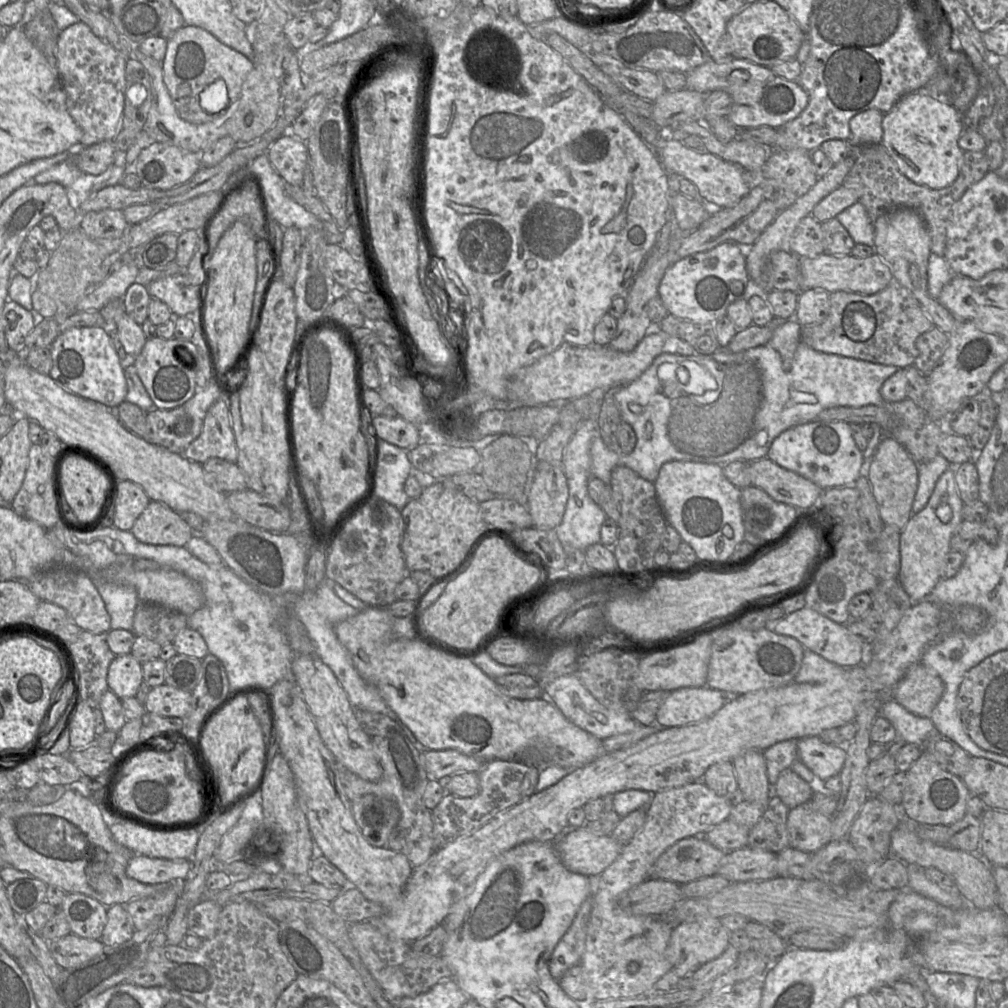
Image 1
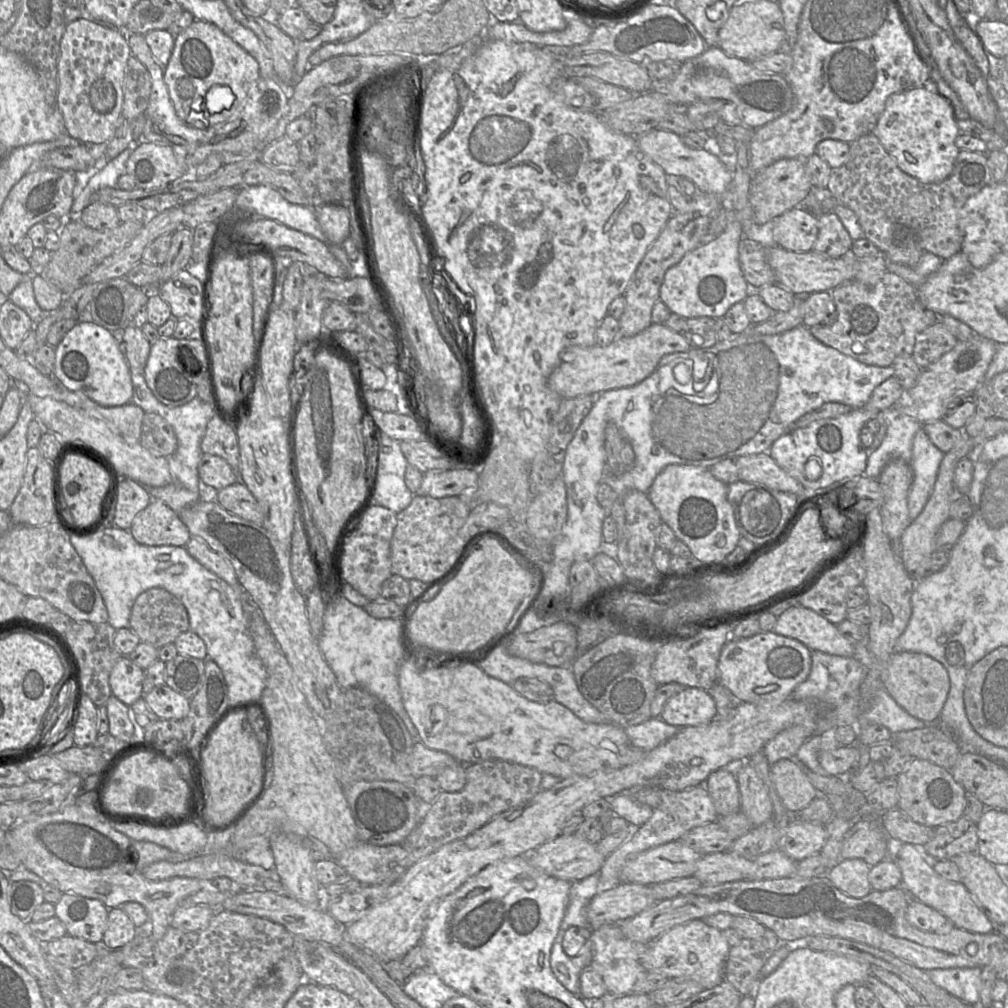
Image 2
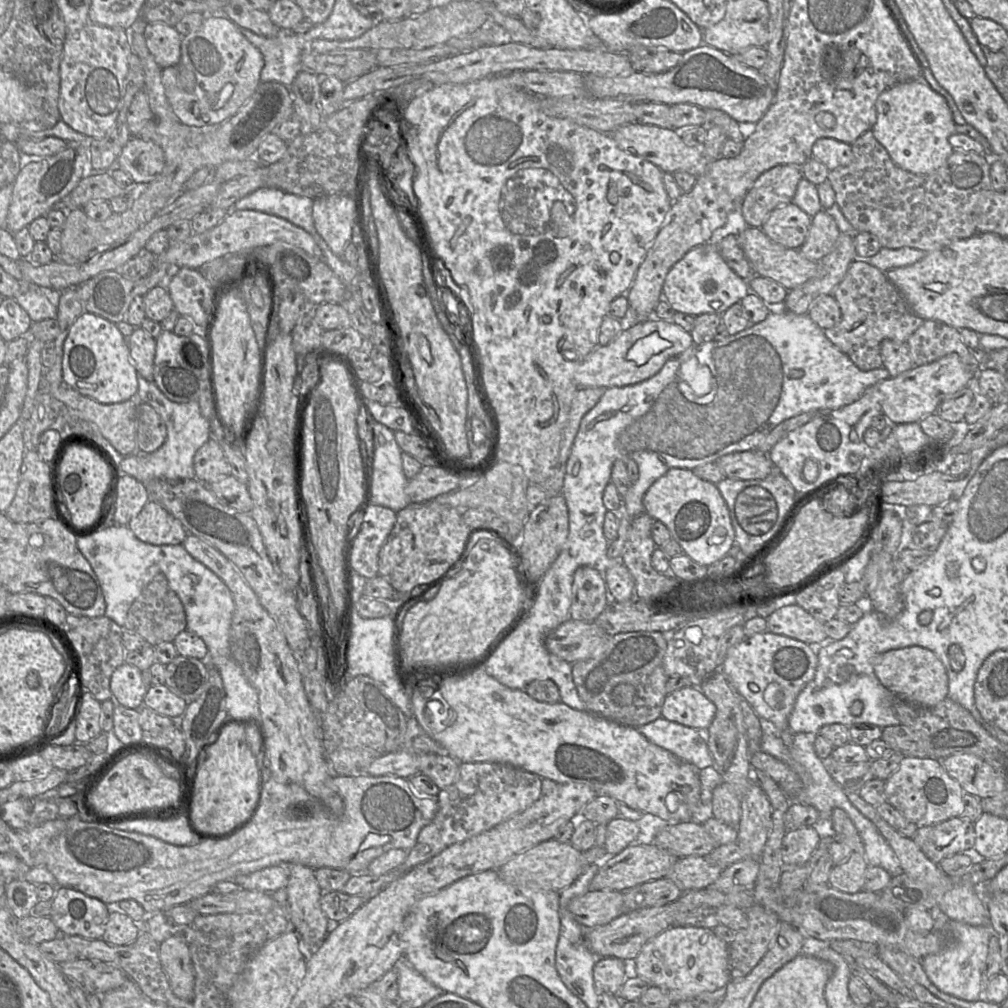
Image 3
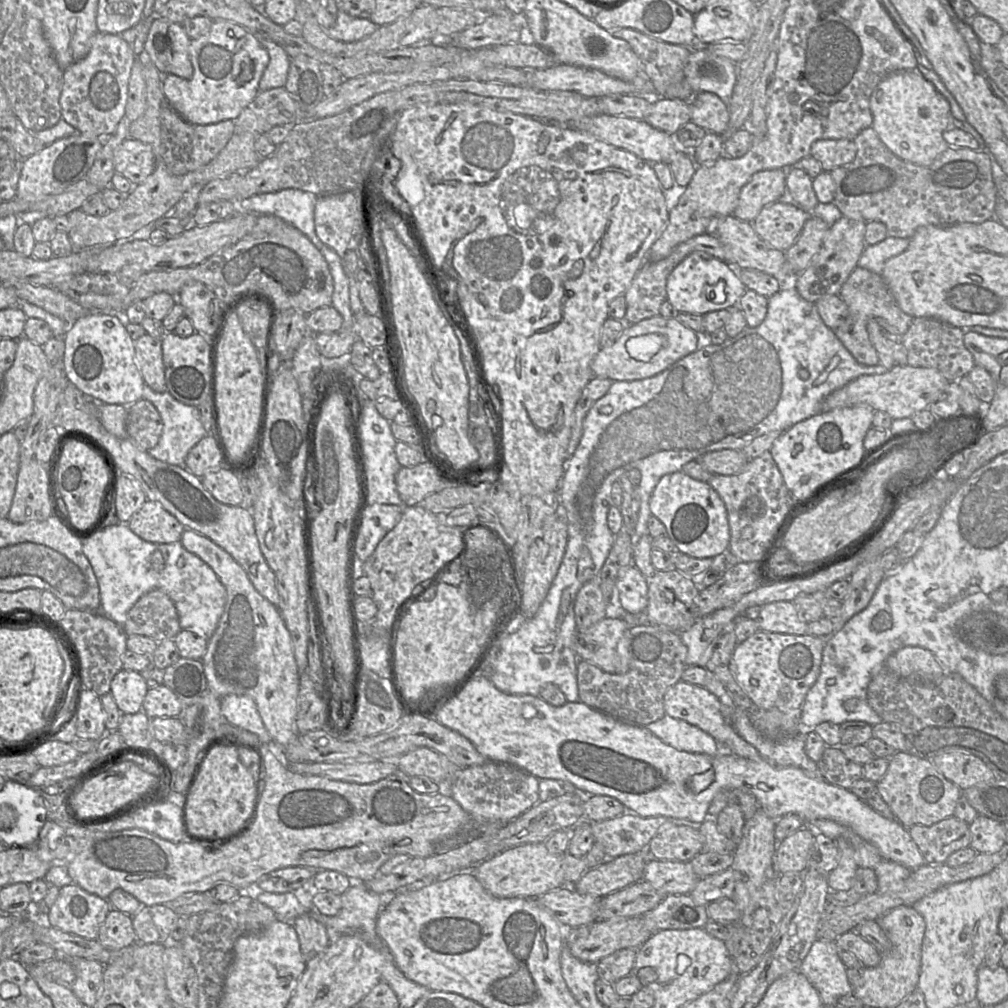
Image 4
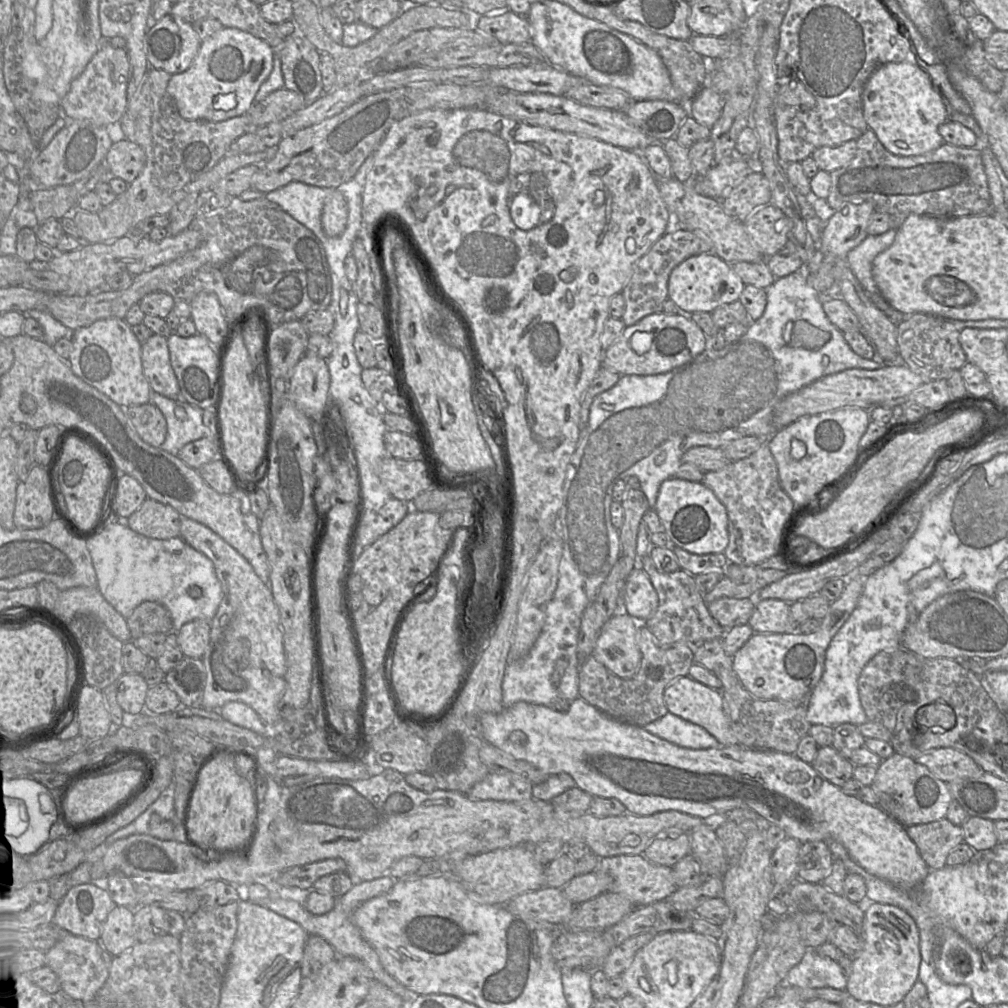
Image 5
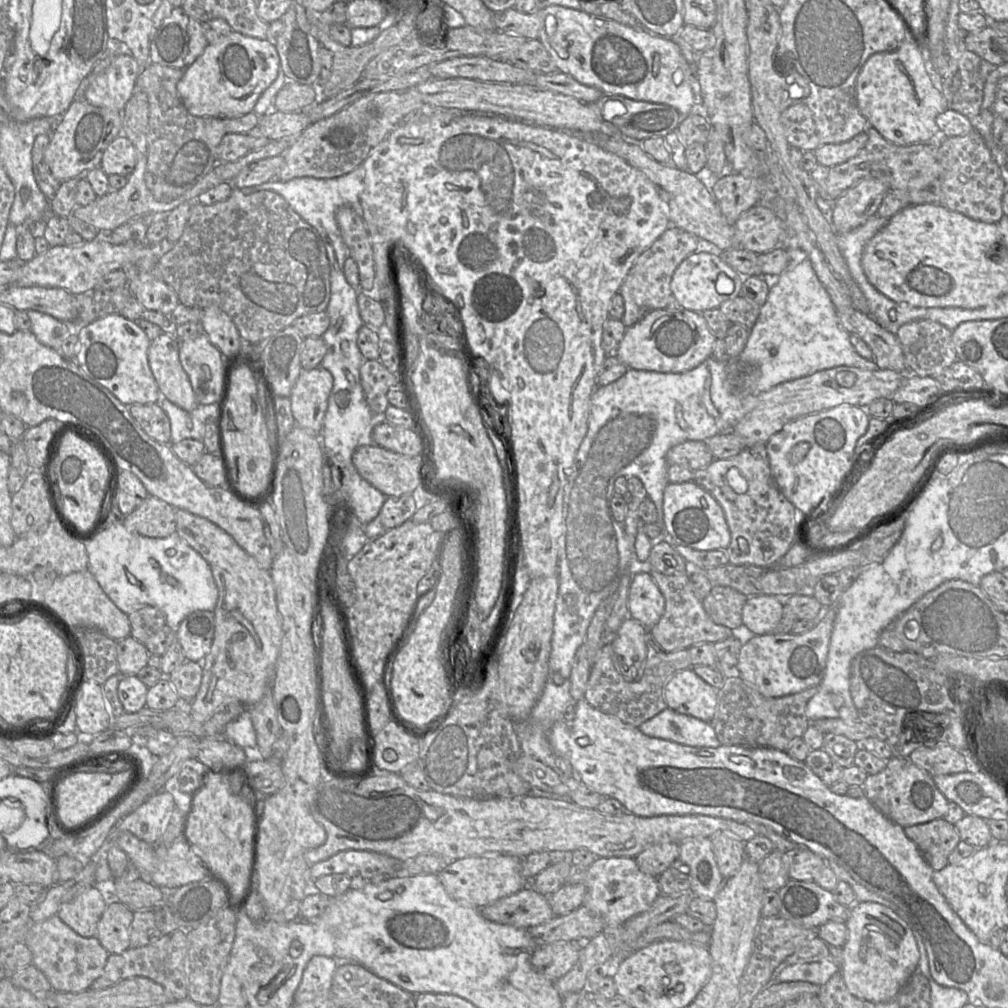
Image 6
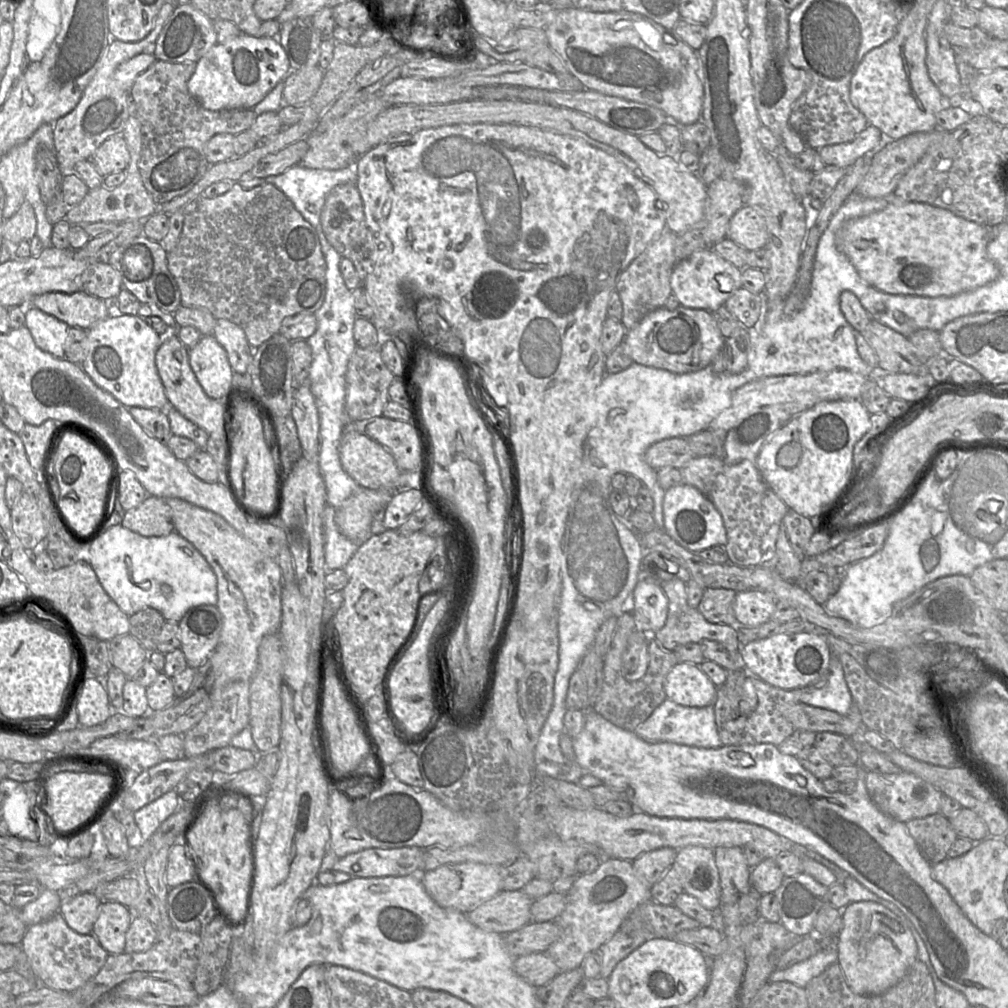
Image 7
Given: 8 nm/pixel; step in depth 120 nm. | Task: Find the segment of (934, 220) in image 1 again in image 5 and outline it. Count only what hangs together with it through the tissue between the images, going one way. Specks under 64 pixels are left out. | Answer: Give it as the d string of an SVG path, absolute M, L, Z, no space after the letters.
M869 128L856 139L856 142L854 158L830 173L831 187L826 200L834 210L840 210L847 203L869 201L874 205L875 211L889 215L893 229L898 229L910 214L939 217L993 214L988 179L978 148L955 146L944 142L939 148L922 155L899 156L889 152L875 132Z

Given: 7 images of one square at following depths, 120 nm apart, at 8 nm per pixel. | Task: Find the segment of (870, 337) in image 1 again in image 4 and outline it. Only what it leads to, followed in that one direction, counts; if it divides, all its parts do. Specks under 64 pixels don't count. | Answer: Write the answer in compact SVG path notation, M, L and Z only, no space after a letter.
M857 266L851 272L843 284L839 296L848 306L848 317L841 326L834 330L835 335L858 363L865 366L878 365L878 354L869 339L867 331L868 321L874 317L884 318L900 335L903 335L909 329L914 317L905 313L899 307L880 274L860 266Z

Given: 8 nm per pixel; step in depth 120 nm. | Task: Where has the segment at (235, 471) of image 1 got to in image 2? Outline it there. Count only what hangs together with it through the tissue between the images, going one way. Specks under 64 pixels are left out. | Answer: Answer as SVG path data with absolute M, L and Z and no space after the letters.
M203 454L198 464L198 474L205 489L219 491L239 480L238 474L223 458Z

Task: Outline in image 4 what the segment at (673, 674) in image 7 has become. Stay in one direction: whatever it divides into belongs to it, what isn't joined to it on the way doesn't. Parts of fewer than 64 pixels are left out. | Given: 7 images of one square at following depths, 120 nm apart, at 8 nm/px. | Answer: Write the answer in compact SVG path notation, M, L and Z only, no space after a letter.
M680 680L669 687L664 695L665 713L671 717L684 720L710 734L725 751L751 761L762 759L757 749L744 740L721 714L721 703L717 696L704 686Z

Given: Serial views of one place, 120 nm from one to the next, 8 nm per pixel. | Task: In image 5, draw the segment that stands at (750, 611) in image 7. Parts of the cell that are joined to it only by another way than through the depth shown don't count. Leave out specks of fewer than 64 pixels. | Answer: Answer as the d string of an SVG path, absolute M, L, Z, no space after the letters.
M757 599L748 624L754 633L792 633L798 631L790 615L790 603L775 599Z

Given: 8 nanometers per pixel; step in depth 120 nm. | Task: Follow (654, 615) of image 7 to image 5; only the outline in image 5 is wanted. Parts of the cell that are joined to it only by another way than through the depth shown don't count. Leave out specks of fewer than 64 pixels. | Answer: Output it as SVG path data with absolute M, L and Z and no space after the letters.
M633 569L626 579L623 599L627 614L632 618L648 620L658 607L658 594L643 569Z

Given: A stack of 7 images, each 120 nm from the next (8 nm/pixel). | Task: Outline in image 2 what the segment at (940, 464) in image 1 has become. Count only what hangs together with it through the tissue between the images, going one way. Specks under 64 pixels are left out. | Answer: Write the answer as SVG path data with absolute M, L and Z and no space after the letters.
M923 428L915 434L910 463L913 481L908 493L910 521L915 520L924 509L934 489L944 454L930 441Z

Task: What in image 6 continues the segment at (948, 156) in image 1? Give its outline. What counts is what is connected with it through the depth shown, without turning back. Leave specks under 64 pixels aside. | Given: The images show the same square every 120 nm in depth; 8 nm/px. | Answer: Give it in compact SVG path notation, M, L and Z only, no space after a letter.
M910 28L904 29L907 34L901 45L894 51L871 55L861 68L855 85L857 106L867 119L868 126L899 146L939 139L941 131L936 118L948 109L947 100L941 92L940 77L928 65L925 32L919 42L910 33Z

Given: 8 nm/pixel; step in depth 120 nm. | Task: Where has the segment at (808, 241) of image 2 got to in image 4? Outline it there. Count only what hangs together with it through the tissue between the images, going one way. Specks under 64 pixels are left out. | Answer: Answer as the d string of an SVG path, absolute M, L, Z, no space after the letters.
M789 199L764 207L752 222L757 234L769 245L787 251L800 236L810 213Z

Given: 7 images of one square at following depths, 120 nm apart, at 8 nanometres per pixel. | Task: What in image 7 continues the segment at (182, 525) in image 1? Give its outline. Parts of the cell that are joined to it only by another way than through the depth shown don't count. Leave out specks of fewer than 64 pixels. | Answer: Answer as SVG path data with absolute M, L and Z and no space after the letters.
M149 494L140 505L125 512L122 525L145 537L166 536L174 531L173 514L166 499Z

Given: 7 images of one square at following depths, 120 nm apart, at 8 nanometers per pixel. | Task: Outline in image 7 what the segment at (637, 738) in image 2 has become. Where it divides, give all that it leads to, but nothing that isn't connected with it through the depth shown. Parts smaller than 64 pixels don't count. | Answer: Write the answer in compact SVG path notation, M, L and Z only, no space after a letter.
M666 698L634 732L647 742L671 742L699 748L717 749L723 746L718 734L714 706L690 707Z

